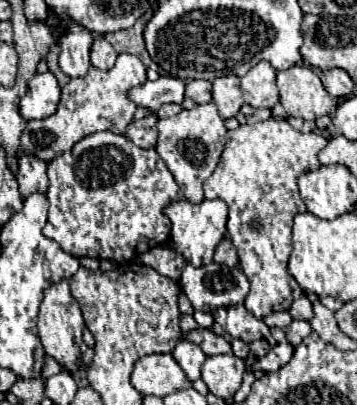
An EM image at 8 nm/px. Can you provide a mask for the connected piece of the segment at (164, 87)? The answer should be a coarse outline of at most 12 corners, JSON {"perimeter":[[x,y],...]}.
{"perimeter":[[159,77],[133,87],[129,97],[155,113],[165,103],[181,105],[185,83]]}

